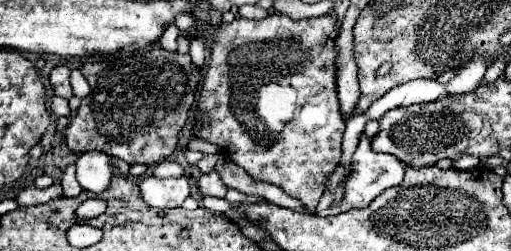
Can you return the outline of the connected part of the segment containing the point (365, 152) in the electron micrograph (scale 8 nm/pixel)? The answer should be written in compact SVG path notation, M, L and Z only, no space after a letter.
M362 133L357 149L351 159L351 173L349 173L349 177L345 181L345 187L343 187L343 199L341 199L340 203L333 203L328 209L320 211L318 215L330 217L350 209L363 209L363 207L367 207L385 189L397 187L403 181L403 171L405 171L405 165L397 157L387 155L387 153L371 151L370 144L367 142L367 136Z

